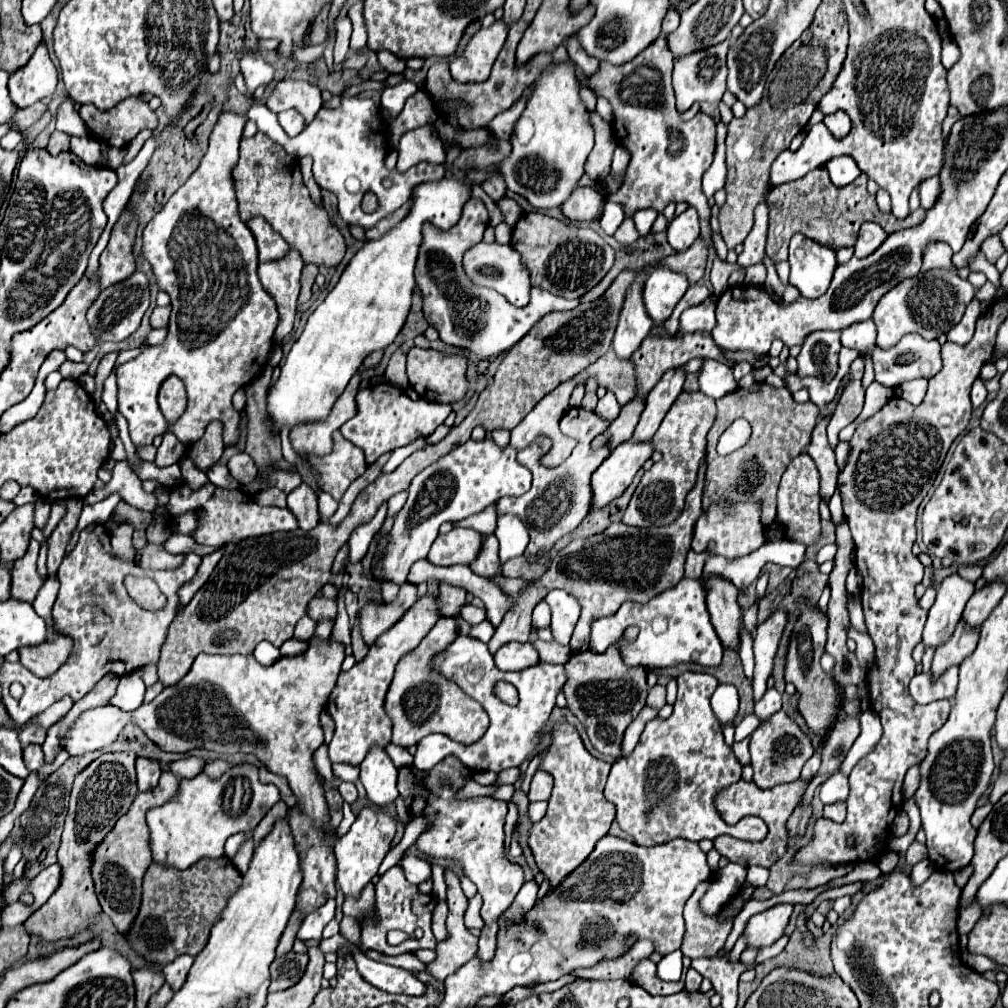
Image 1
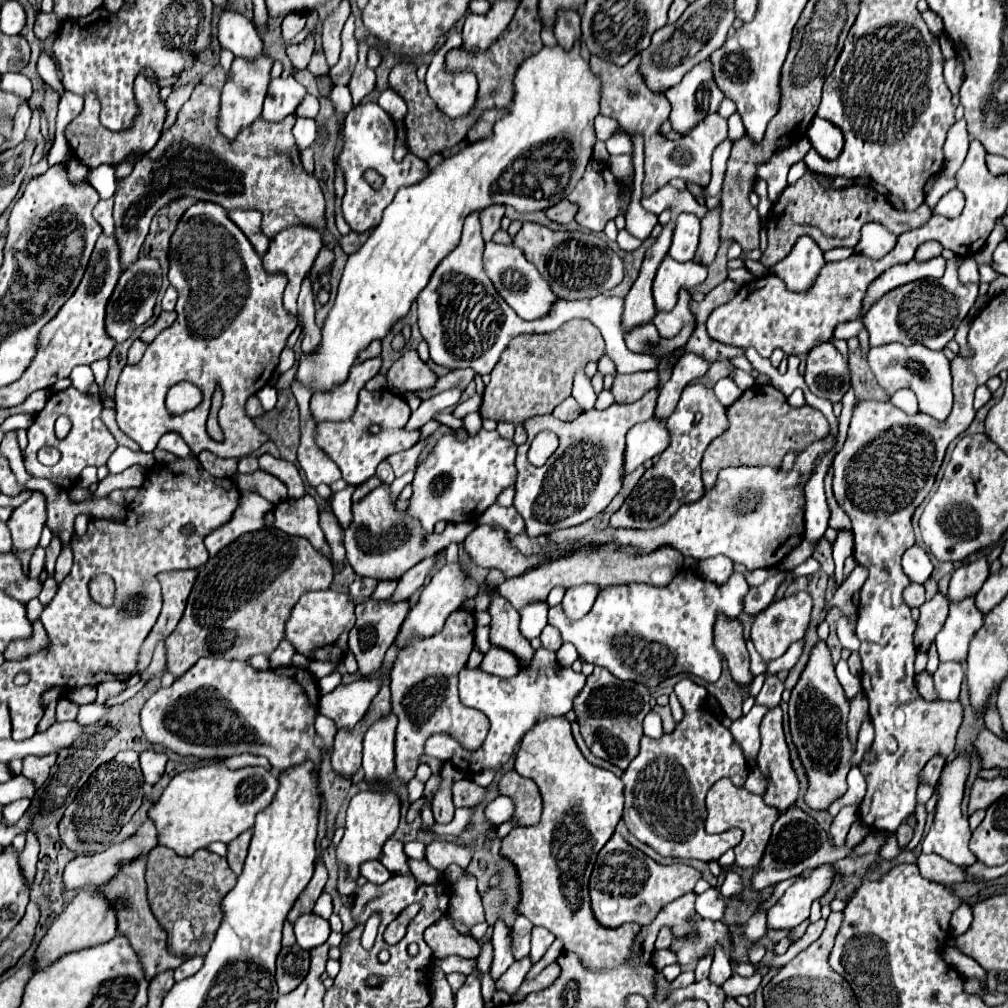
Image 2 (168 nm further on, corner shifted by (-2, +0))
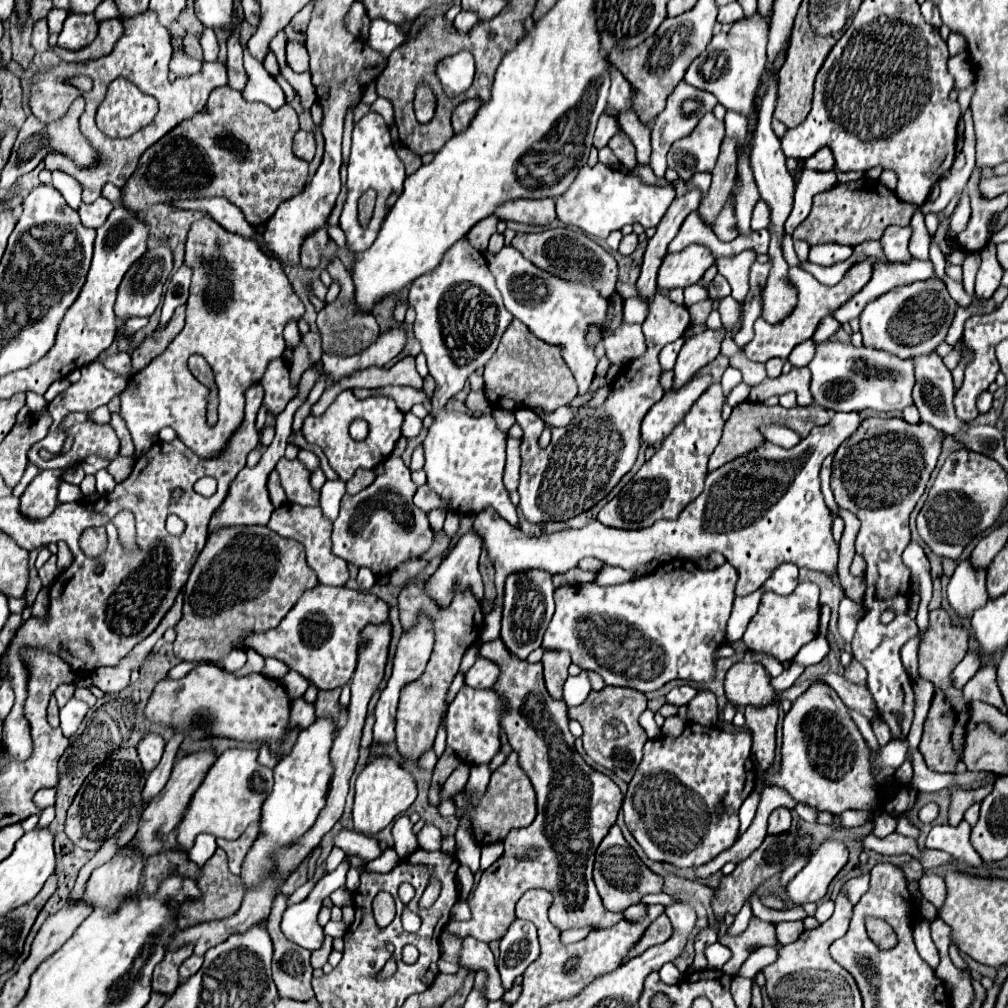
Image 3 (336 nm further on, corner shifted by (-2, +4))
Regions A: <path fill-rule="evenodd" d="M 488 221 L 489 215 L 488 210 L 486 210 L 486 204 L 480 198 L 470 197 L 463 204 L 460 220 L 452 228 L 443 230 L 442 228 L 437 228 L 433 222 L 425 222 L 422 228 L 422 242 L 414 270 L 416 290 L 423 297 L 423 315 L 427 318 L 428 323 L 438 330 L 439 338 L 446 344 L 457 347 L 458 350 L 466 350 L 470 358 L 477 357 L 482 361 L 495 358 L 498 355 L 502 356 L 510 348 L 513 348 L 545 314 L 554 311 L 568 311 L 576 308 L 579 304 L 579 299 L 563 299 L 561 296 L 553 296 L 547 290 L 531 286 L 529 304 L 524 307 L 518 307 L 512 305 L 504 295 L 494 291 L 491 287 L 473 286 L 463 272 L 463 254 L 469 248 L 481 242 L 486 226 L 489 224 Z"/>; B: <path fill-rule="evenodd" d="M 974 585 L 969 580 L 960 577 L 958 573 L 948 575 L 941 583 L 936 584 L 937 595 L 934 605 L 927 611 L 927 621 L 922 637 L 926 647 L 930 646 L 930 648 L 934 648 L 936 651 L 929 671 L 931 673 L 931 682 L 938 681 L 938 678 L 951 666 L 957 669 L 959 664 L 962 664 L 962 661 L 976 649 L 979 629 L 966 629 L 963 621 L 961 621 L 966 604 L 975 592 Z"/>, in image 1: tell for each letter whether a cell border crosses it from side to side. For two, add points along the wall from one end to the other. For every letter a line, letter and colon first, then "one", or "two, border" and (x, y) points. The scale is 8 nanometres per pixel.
A: one
B: two, border (961, 621), (955, 627), (953, 634), (934, 648)

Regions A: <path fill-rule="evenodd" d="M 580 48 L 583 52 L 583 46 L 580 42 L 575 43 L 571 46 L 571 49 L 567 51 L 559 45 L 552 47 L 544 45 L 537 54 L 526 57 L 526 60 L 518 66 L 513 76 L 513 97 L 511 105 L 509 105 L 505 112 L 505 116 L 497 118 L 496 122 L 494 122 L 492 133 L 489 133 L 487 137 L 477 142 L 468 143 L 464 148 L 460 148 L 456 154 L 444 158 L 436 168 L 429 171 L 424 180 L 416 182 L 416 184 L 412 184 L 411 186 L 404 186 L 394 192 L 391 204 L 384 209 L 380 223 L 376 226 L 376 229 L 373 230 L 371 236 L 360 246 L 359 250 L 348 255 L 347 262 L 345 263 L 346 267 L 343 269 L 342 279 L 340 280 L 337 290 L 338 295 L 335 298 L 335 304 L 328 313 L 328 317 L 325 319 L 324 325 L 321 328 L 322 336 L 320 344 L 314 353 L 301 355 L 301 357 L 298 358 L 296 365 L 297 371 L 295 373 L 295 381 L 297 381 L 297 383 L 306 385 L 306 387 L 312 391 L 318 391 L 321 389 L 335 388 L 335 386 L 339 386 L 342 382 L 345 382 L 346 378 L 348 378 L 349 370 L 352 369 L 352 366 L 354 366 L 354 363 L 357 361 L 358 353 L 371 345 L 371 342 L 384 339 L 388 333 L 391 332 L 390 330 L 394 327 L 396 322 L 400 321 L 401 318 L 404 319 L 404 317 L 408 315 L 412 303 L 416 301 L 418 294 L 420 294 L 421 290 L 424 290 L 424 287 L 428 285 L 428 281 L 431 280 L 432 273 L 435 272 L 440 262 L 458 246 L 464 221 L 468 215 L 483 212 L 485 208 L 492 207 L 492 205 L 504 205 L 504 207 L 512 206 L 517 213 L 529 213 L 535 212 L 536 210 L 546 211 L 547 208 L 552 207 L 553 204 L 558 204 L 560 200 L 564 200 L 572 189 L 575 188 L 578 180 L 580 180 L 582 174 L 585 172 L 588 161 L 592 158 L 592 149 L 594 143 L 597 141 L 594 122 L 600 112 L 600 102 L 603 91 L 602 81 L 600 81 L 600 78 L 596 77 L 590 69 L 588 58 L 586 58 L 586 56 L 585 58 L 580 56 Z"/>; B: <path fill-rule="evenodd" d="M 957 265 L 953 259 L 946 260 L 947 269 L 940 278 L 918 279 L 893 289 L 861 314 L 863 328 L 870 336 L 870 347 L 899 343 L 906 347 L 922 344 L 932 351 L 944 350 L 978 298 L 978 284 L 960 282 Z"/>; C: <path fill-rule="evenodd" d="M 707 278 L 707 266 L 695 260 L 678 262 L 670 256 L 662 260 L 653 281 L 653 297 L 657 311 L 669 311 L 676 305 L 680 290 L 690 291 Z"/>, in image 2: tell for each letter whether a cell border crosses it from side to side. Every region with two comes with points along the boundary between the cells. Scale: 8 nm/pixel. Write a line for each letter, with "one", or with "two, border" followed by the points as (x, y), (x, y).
A: one
B: one
C: one

